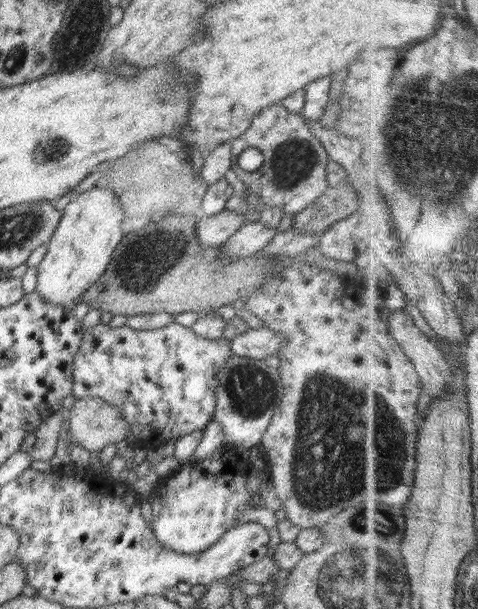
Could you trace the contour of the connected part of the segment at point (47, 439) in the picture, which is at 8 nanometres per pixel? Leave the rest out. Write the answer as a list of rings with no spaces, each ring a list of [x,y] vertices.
[[[62,407],[34,431],[36,435],[37,444],[29,452],[31,461],[50,462],[55,457],[57,444],[62,438],[60,432],[64,420],[67,419],[68,411]]]

